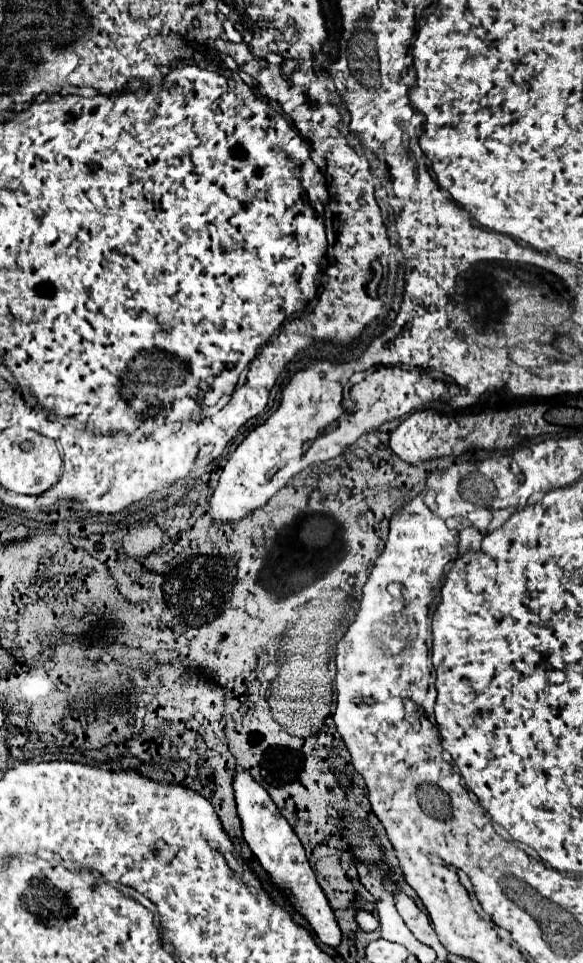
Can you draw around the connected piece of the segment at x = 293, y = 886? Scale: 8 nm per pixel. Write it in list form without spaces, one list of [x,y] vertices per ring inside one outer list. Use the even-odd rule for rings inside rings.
[[[235,773],[233,789],[235,789],[235,799],[237,799],[237,813],[243,823],[243,837],[249,843],[255,857],[259,859],[259,863],[273,877],[273,881],[289,893],[293,907],[309,921],[315,935],[325,945],[339,947],[339,943],[343,941],[341,927],[337,923],[335,911],[333,911],[327,895],[323,893],[321,885],[315,879],[315,873],[309,865],[309,859],[305,855],[305,849],[303,849],[297,833],[291,829],[287,819],[277,811],[277,805],[271,801],[269,793],[259,783],[255,783],[253,777],[249,777],[249,773]]]

